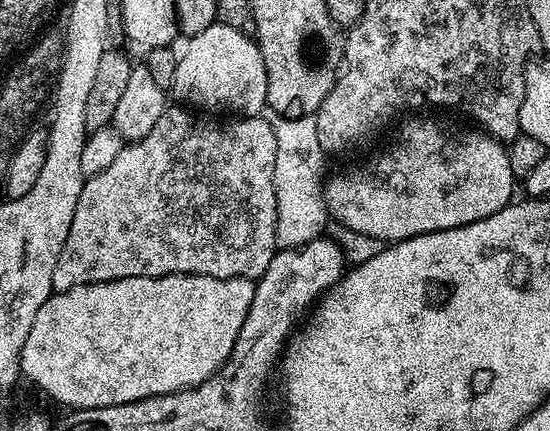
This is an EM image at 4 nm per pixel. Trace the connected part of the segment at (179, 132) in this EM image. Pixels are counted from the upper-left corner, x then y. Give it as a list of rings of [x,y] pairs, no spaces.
[[[167,107],[164,115],[160,115],[160,119],[156,119],[156,127],[152,127],[152,131],[148,131],[148,135],[144,135],[144,139],[123,144],[120,155],[116,155],[116,159],[112,159],[112,164],[109,167],[104,167],[104,171],[87,176],[83,180],[80,199],[76,199],[76,215],[72,215],[72,227],[68,227],[68,239],[64,239],[64,247],[58,256],[56,271],[52,271],[52,287],[55,293],[63,293],[72,287],[80,287],[81,285],[95,285],[101,281],[115,281],[116,279],[128,279],[129,277],[163,277],[164,275],[172,275],[173,273],[191,273],[192,275],[212,275],[220,279],[228,279],[229,277],[257,279],[264,276],[268,271],[268,263],[272,263],[275,252],[279,248],[278,240],[276,239],[276,215],[278,212],[276,211],[276,195],[274,194],[276,135],[272,131],[269,120],[262,115],[256,117],[238,117],[237,119],[211,119],[209,116],[199,115],[197,112],[191,111],[186,107],[177,108]]]

